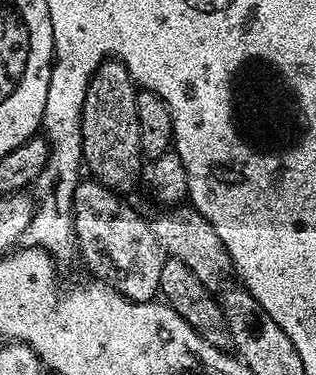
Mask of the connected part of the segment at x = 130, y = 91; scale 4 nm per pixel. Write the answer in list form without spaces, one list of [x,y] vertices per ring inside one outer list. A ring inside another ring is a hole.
[[[105,60],[88,79],[86,96],[80,113],[80,153],[83,165],[95,181],[111,190],[125,192],[140,174],[140,141],[138,140],[138,87],[130,72],[118,60]]]

